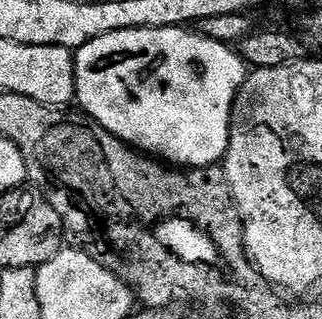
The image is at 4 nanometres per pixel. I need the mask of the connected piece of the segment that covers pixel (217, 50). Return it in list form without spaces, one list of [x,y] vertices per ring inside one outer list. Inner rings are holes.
[[[151,26],[135,30],[113,30],[109,34],[104,34],[87,44],[76,47],[73,67],[75,68],[75,84],[77,85],[76,105],[81,105],[82,107],[78,107],[88,117],[99,123],[103,128],[107,128],[107,132],[111,132],[119,140],[127,143],[128,146],[177,168],[216,166],[224,159],[229,143],[229,117],[233,111],[233,101],[237,98],[237,90],[245,82],[247,73],[247,67],[242,62],[240,53],[232,45],[216,42],[207,36],[194,32],[192,29],[182,28],[181,26]]]

